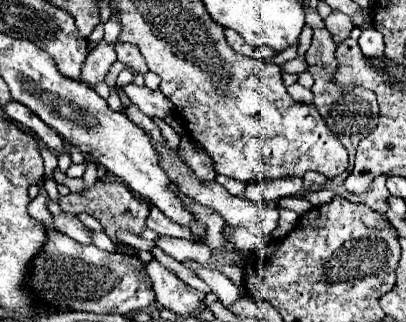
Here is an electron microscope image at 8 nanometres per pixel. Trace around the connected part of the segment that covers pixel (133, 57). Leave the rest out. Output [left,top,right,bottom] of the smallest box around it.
[114,42,148,74]

